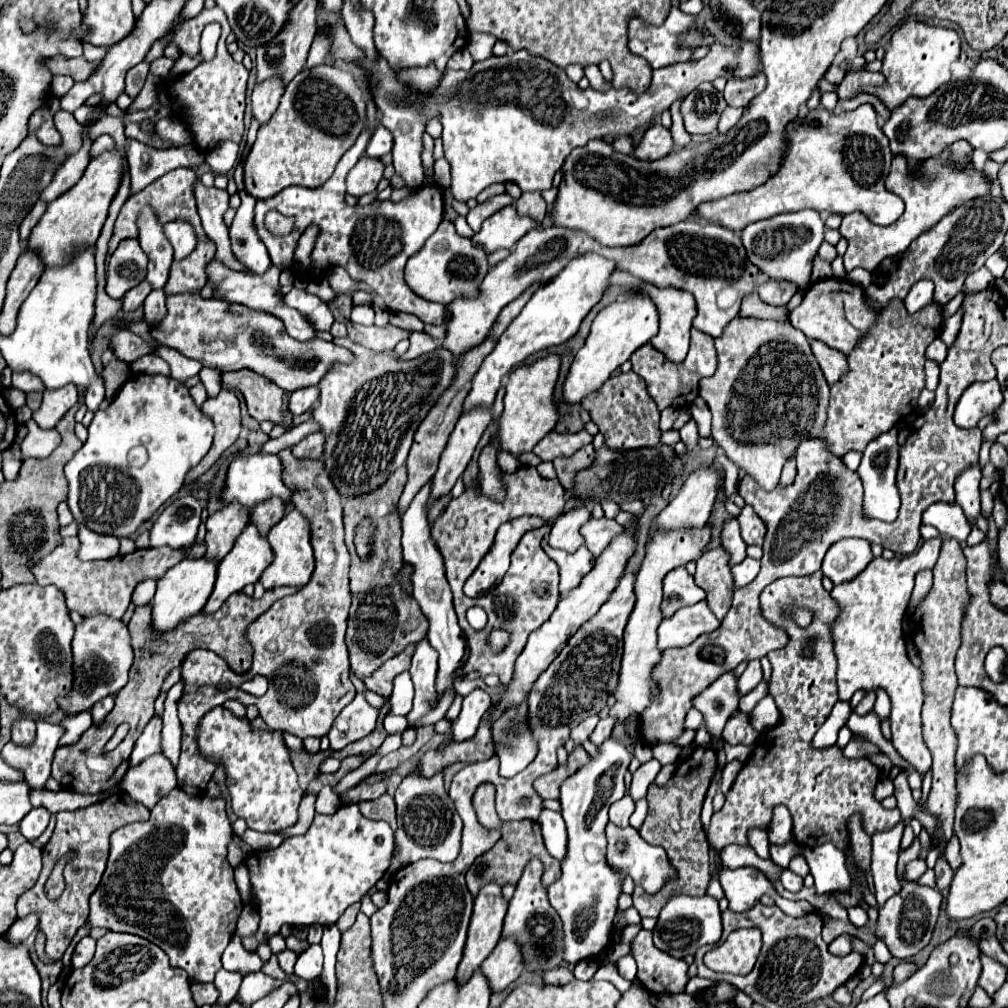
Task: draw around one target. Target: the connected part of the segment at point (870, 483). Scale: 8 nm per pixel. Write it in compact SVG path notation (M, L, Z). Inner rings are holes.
M893 427L893 431L887 431L881 435L881 439L869 443L861 457L861 465L857 469L859 479L863 481L865 497L863 497L863 517L867 519L879 519L879 521L895 521L897 511L901 505L899 499L899 489L895 485L895 475L897 475L897 433L899 429Z

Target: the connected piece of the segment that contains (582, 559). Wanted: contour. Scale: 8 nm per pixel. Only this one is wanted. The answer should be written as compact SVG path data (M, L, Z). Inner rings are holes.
M546 538L541 541L541 546L546 554L559 565L561 571L561 593L567 593L569 589L577 587L581 583L581 579L591 571L595 557L589 555L589 551L585 547L581 547L575 553L567 553L564 550L554 549L548 545Z

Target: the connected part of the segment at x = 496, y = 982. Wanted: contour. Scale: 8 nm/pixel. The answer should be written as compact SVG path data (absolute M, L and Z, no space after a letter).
M503 935L495 951L481 963L481 971L489 979L493 993L499 993L511 985L521 975L523 967L523 953L513 935Z

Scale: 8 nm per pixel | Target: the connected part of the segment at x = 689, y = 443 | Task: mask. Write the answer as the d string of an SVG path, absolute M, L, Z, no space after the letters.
M689 421L689 423L679 431L679 435L681 435L681 441L683 441L683 443L685 443L685 447L687 447L687 453L689 453L689 451L697 445L697 439L699 439L695 421Z

